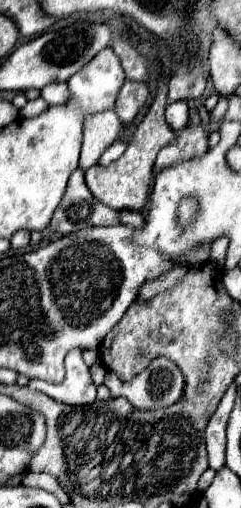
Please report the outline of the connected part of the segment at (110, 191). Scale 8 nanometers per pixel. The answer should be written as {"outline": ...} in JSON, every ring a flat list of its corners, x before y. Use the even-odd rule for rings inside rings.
{"outline":[[161,72,159,74,159,84,157,84,157,94,153,96,153,102,151,102,145,118,141,120,141,124,133,132,133,138,127,144,127,150,123,152,123,156,119,160,115,160,113,164,109,164,107,168,91,166,85,172,85,180,87,180,87,186,89,186,91,194,99,202,103,202,105,206,116,210,135,211,141,211,146,207,157,154,163,146,167,146,167,144,171,144,175,140,175,132,165,122,165,106,167,104,169,104,169,100,167,100,167,78],[123,158,125,158,125,162,123,162]]}

